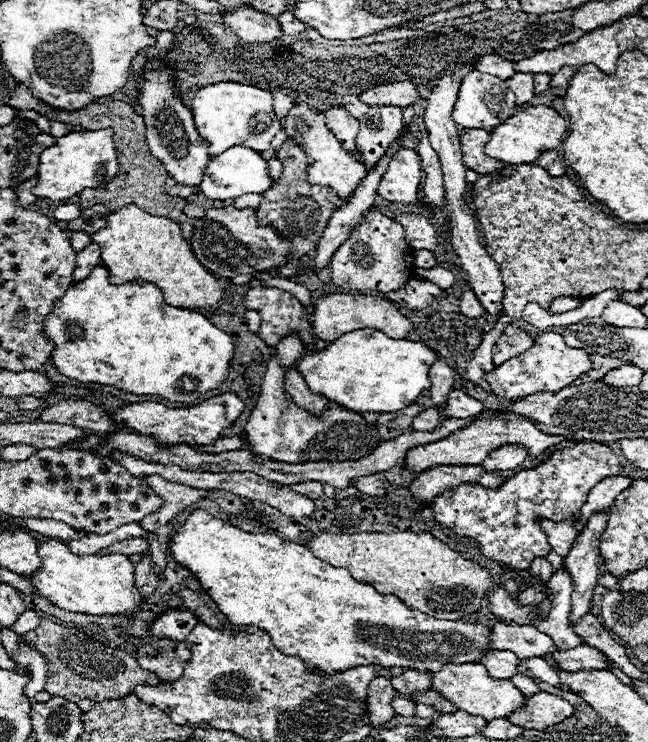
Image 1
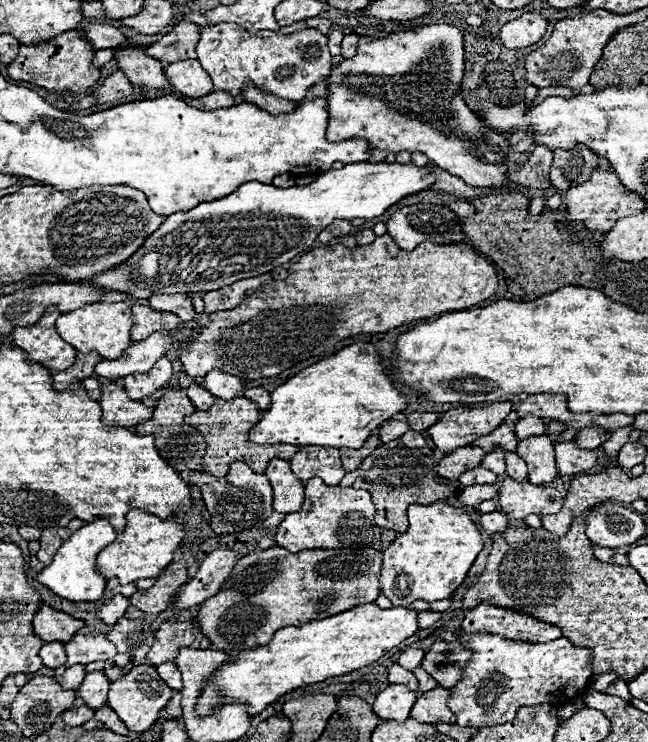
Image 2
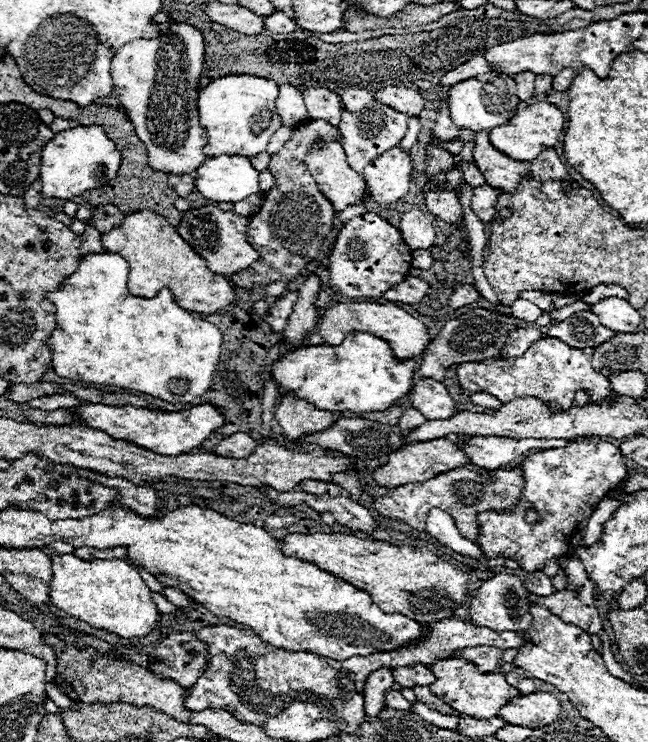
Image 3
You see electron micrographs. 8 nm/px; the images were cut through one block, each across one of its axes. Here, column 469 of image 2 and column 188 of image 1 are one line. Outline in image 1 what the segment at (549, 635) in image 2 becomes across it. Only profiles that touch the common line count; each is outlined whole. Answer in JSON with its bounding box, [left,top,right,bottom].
[150,610,198,640]

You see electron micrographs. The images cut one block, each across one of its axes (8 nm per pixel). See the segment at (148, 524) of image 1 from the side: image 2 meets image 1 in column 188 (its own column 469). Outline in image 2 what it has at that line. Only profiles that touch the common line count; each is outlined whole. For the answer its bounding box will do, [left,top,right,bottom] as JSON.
[460,484,498,506]

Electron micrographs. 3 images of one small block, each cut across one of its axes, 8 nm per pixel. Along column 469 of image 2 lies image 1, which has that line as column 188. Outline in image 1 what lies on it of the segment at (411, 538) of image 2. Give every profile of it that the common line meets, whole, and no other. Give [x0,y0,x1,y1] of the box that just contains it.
[170,510,490,674]

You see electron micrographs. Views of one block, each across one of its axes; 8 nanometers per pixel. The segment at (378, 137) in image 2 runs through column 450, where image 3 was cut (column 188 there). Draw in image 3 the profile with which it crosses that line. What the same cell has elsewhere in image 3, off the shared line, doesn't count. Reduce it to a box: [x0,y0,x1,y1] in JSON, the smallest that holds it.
[112,24,206,174]

